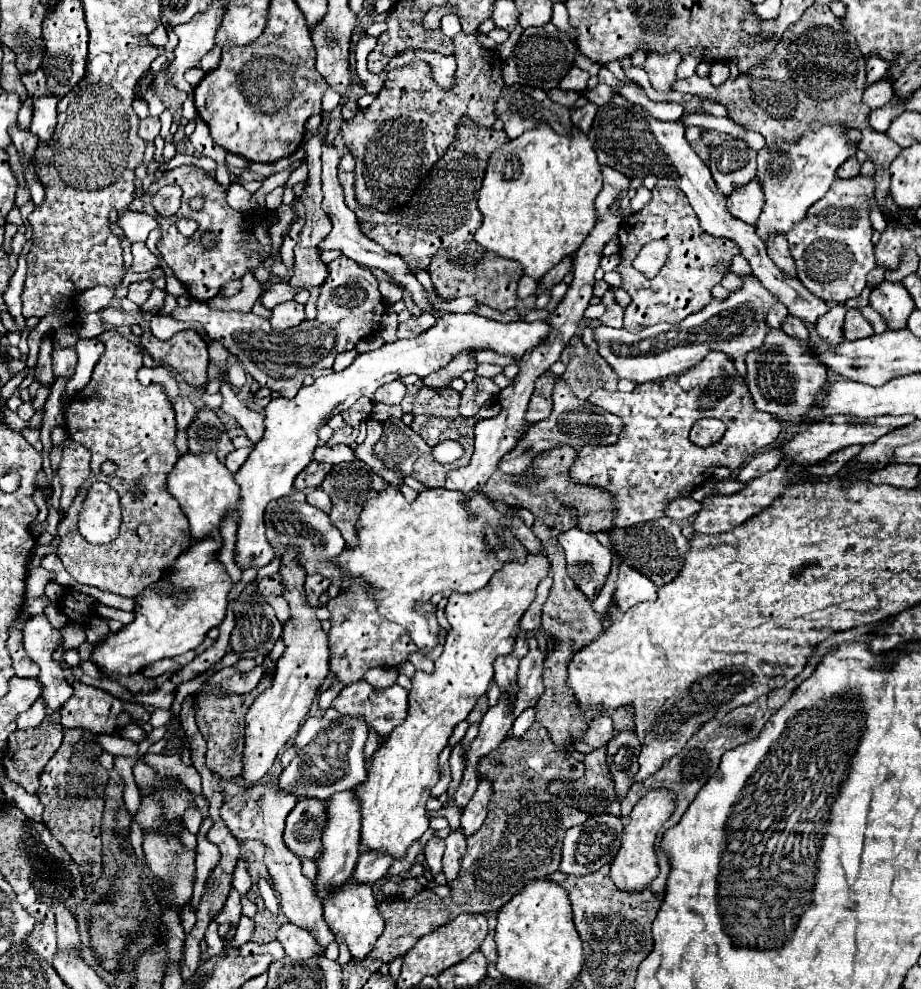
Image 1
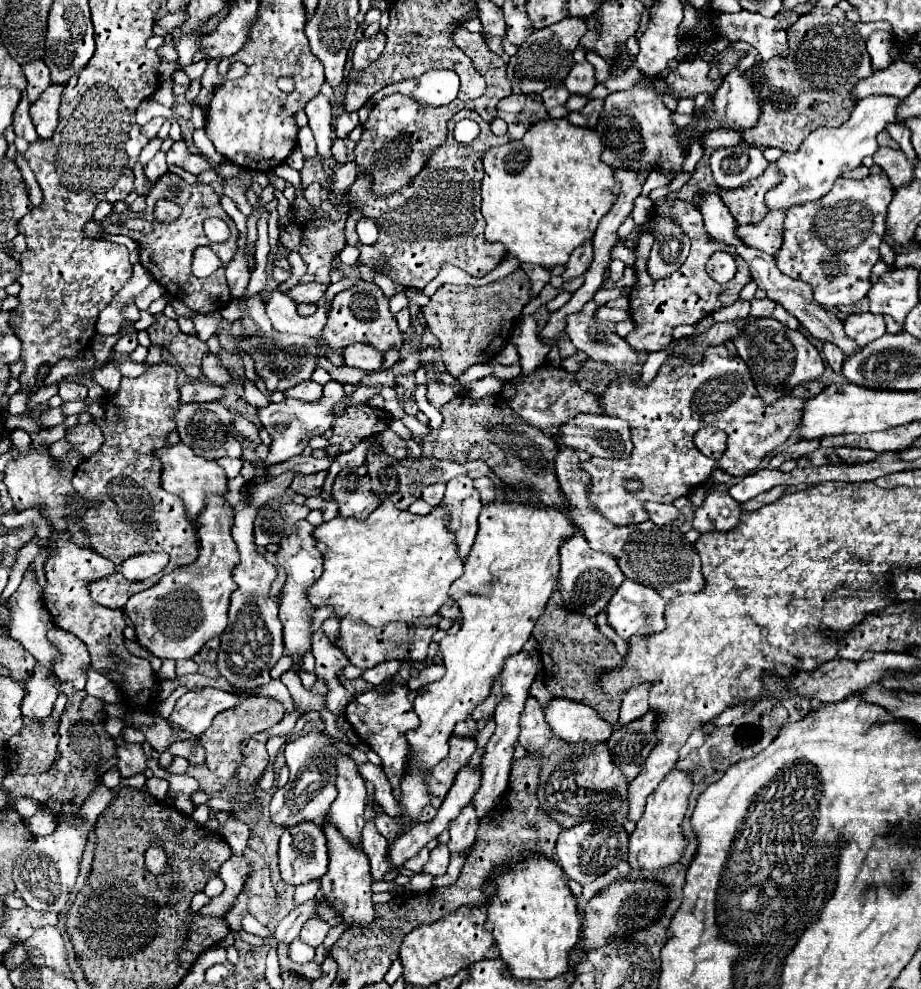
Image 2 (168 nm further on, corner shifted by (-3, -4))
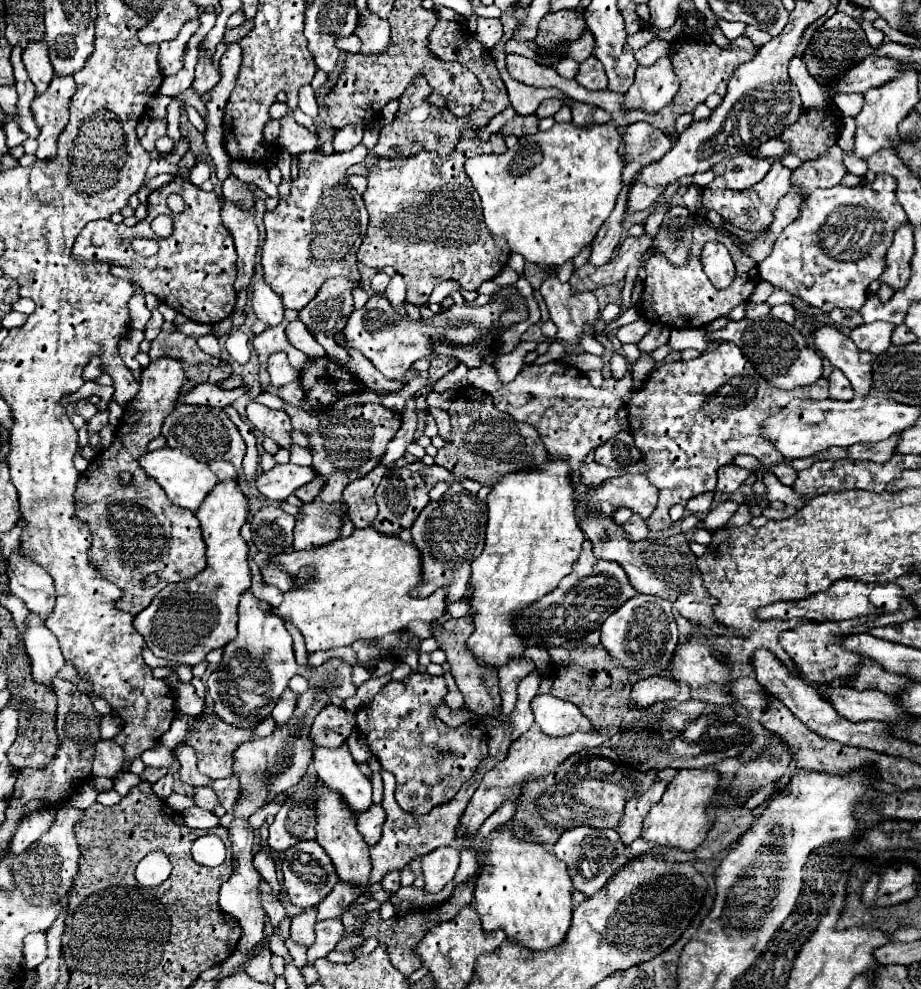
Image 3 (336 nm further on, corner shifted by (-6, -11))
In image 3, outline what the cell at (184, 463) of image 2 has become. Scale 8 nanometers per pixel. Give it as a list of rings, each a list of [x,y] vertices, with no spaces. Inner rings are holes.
[[[164,447],[164,449],[156,449],[146,453],[144,457],[140,457],[140,469],[152,477],[168,495],[168,499],[178,505],[178,507],[186,507],[190,511],[196,511],[200,507],[200,503],[204,501],[204,497],[210,493],[210,489],[218,483],[216,475],[210,471],[210,467],[206,463],[200,463],[196,459],[192,459],[190,455],[184,455],[182,451]]]

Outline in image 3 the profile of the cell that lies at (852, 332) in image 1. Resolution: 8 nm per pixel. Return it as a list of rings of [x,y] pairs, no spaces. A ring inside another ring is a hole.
[[[884,321],[864,323],[864,325],[856,327],[856,329],[852,329],[850,339],[856,343],[858,349],[880,355],[890,347],[892,331],[894,331],[892,323],[884,323]]]

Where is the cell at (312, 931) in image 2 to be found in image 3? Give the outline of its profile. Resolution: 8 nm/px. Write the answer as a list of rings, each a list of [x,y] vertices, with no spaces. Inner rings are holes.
[[[328,919],[328,921],[318,921],[316,923],[316,941],[308,949],[308,961],[316,961],[320,957],[326,957],[338,941],[344,937],[344,925],[340,919]]]

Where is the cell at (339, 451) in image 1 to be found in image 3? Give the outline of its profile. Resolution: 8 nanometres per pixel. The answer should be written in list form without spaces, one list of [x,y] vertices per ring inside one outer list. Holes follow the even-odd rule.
[[[286,463],[286,465],[276,465],[268,473],[262,473],[256,479],[256,487],[264,497],[284,501],[298,487],[306,485],[314,477],[316,477],[316,471],[312,467],[298,467],[298,465]]]

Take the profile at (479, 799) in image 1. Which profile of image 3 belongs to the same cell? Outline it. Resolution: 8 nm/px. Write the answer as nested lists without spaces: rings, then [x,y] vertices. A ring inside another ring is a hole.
[[[516,657],[510,659],[504,667],[500,667],[498,677],[500,677],[500,697],[502,697],[502,713],[500,717],[508,715],[512,707],[516,705],[516,687],[518,681],[528,675],[528,671],[534,671],[534,661],[528,657]]]

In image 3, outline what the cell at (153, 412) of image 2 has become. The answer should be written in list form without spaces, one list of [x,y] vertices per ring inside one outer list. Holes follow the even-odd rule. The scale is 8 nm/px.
[[[160,357],[152,361],[148,367],[142,371],[142,385],[138,395],[128,403],[126,413],[120,419],[120,425],[116,427],[114,443],[110,449],[100,451],[88,465],[84,473],[80,473],[78,483],[76,483],[76,517],[88,523],[88,529],[92,533],[92,545],[88,549],[88,559],[92,567],[96,567],[104,579],[120,587],[122,599],[118,601],[118,607],[128,613],[140,613],[150,605],[150,601],[158,595],[160,587],[166,587],[170,583],[186,581],[196,577],[204,567],[206,567],[206,547],[202,541],[202,531],[196,515],[184,507],[176,507],[174,503],[168,503],[168,497],[164,491],[160,491],[160,485],[152,483],[150,479],[144,479],[144,471],[140,471],[138,459],[148,453],[146,445],[148,441],[160,437],[160,427],[166,415],[170,415],[176,407],[180,387],[184,383],[184,367],[178,359],[172,357]],[[120,471],[130,471],[132,473],[132,483],[130,485],[120,485],[118,475]],[[156,573],[158,575],[158,585],[154,587],[144,587],[144,581],[148,575]]]

